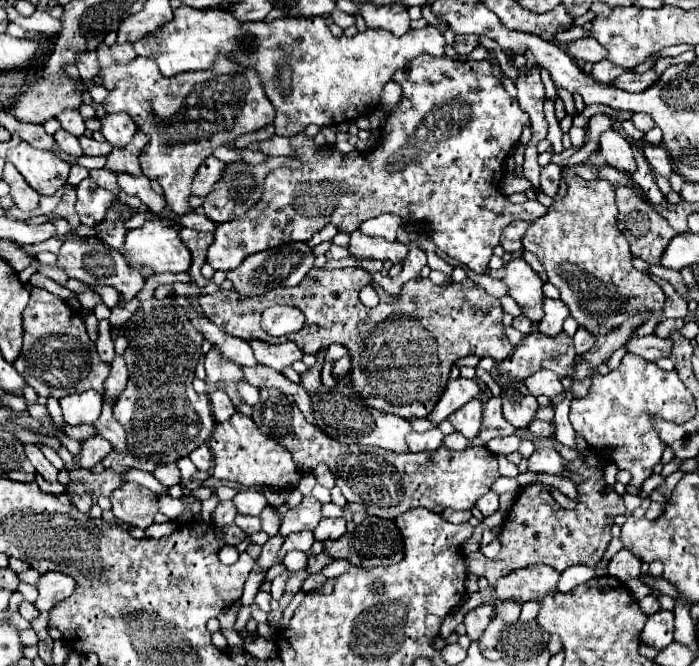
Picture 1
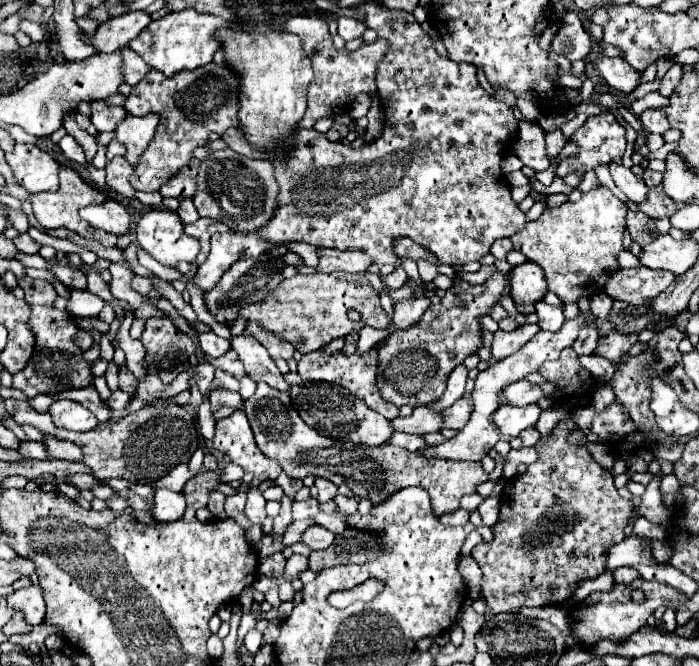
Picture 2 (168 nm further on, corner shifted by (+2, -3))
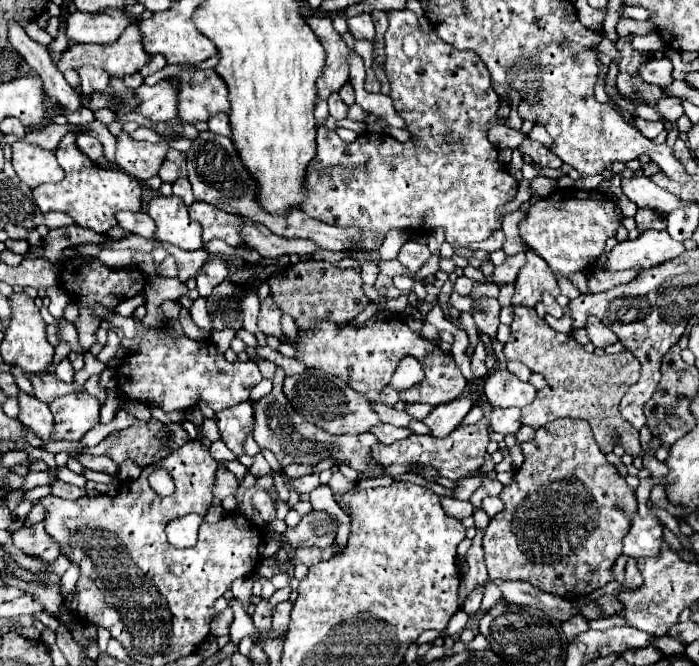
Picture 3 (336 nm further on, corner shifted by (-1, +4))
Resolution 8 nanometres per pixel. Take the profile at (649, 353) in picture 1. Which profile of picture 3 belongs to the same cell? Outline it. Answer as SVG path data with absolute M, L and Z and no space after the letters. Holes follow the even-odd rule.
M591 316L591 320L587 320L587 328L585 330L589 334L589 340L597 348L607 348L609 344L617 342L617 336L605 324L601 324L601 320L595 320L595 316Z

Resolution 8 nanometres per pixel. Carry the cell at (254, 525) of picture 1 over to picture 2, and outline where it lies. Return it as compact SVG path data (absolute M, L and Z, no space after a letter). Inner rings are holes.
M240 489L236 495L226 497L226 505L224 507L226 507L226 515L230 519L234 519L236 523L240 523L244 529L250 529L252 523L244 515L244 503L246 503L246 491Z

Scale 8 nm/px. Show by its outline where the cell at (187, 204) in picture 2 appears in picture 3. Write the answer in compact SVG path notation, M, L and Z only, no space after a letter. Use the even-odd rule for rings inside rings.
M179 178L179 180L173 182L173 194L181 196L187 206L191 206L193 200L195 200L195 198L193 198L193 192L191 192L191 184L189 184L187 178Z

